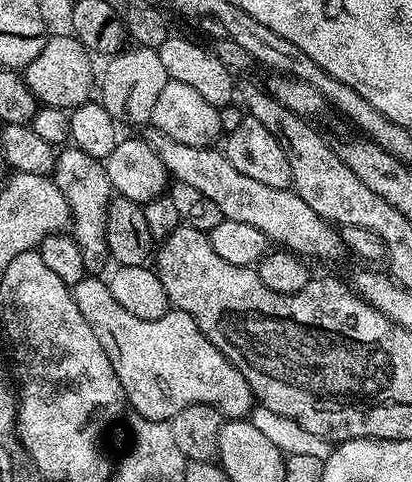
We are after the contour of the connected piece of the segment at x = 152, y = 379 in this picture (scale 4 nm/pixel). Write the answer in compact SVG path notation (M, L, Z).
M86 277L79 281L71 289L75 297L75 305L79 305L79 313L87 317L87 325L95 329L95 337L99 337L99 345L111 357L111 365L115 368L115 374L119 377L119 385L123 385L125 402L130 408L133 407L138 416L147 419L171 421L175 413L179 413L187 405L202 403L211 405L221 412L226 420L243 419L252 412L255 406L253 391L247 385L243 373L207 341L207 337L195 325L195 321L186 311L170 309L166 315L159 317L159 321L143 321L133 314L127 313L115 297L111 297L111 289L108 282L101 277Z

